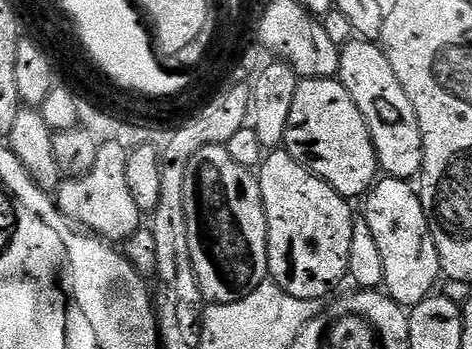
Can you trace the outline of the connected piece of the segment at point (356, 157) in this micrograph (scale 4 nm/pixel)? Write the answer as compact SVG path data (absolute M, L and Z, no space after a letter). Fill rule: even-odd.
M337 77L332 79L303 79L298 82L295 89L295 101L291 104L291 114L287 117L287 133L285 134L283 147L295 161L299 161L308 171L315 173L323 181L327 181L327 185L331 185L331 189L335 189L344 199L350 201L356 200L356 195L358 197L364 196L379 178L377 150L371 141L371 133L367 129L367 121L363 121L363 113L359 113L355 101L351 101L351 93L347 93L347 89L341 84L340 78Z

